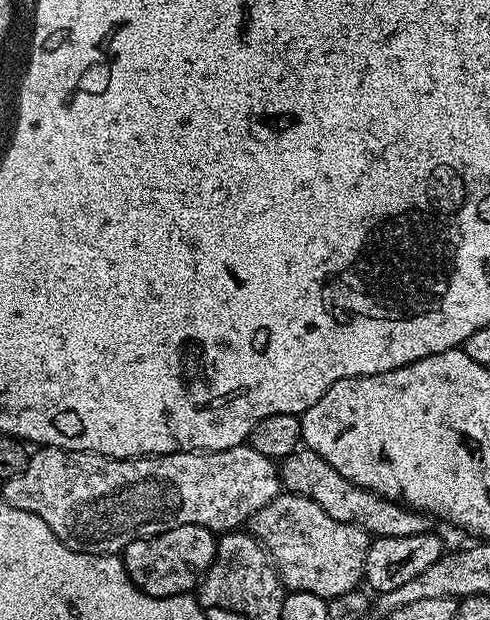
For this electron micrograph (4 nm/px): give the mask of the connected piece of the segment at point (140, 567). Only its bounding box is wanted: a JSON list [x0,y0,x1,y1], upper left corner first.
[122,524,218,596]

